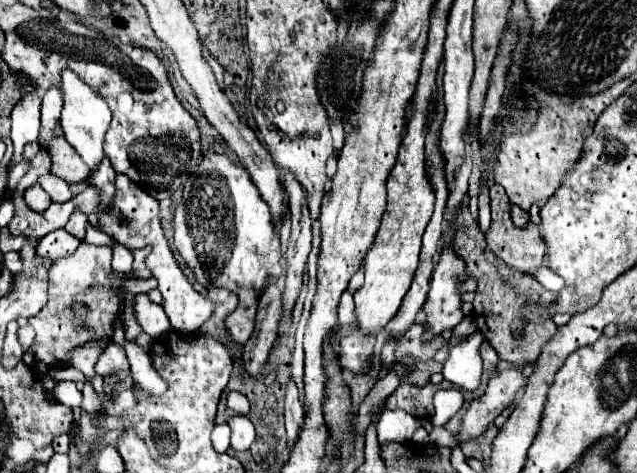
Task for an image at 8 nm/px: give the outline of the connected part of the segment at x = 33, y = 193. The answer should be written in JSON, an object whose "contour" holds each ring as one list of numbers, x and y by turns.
{"contour":[[34,184,30,186,26,192,24,192,24,198,26,198,26,204,36,210,36,212,44,212,52,202,50,202,50,196,42,190,40,184]]}

